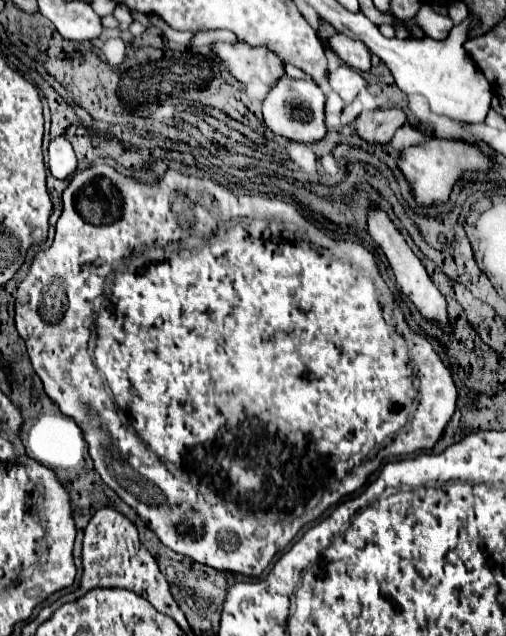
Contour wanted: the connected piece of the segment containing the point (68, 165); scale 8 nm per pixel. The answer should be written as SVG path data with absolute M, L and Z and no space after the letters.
M64 134L52 138L48 150L50 150L48 166L50 166L50 172L54 178L64 180L66 176L70 176L76 170L76 154L74 154L70 140Z

